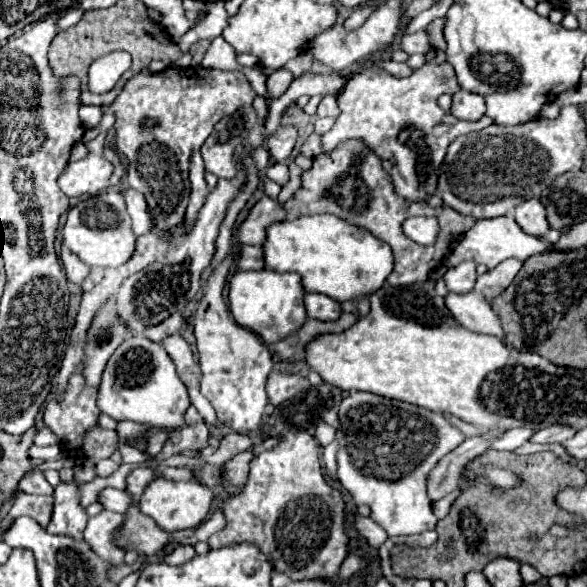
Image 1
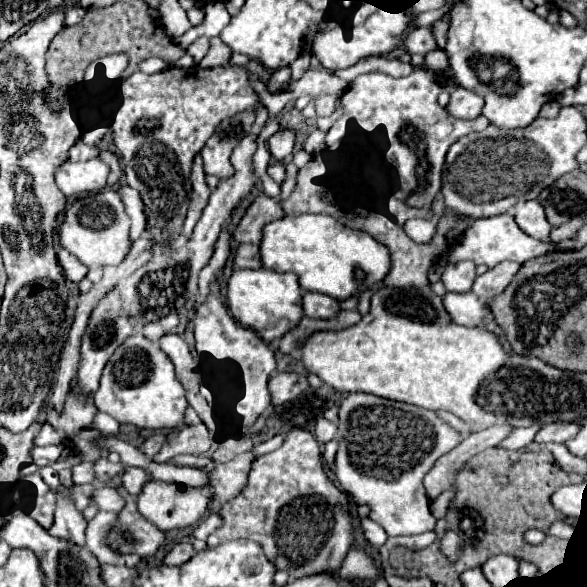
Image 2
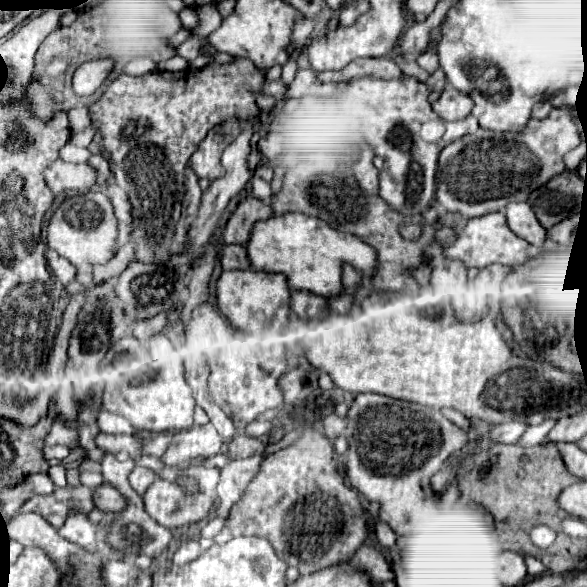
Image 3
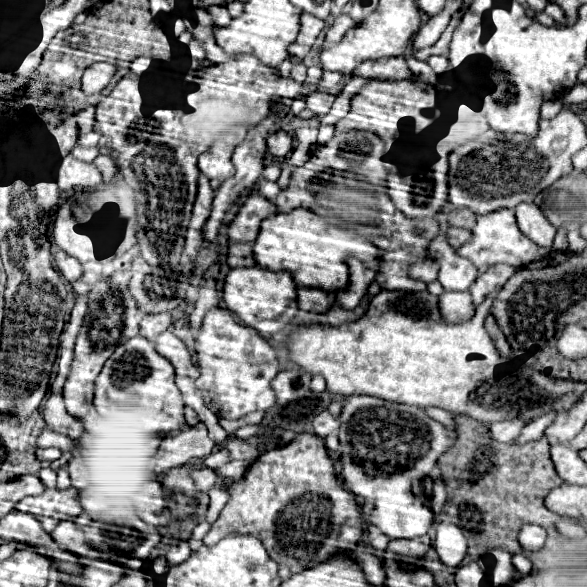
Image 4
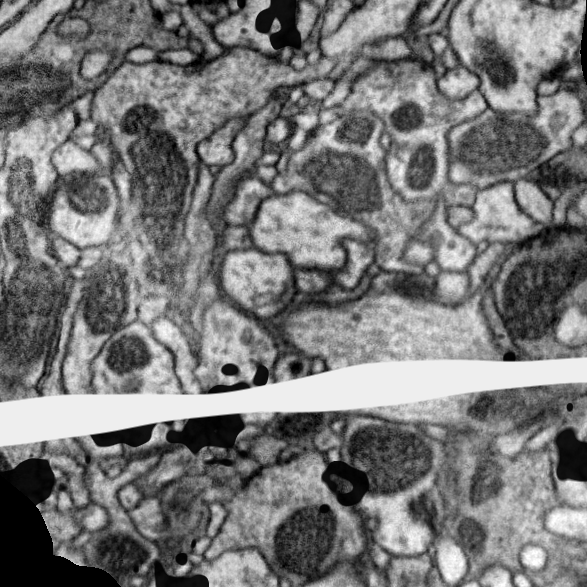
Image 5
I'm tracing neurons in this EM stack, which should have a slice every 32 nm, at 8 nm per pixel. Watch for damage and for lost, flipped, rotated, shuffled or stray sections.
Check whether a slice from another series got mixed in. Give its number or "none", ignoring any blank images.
none

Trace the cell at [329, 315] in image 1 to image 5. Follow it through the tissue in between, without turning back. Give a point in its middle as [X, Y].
[309, 282]

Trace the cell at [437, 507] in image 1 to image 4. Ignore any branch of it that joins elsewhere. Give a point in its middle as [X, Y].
[437, 503]

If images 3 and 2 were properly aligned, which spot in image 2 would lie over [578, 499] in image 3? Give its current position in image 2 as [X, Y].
[569, 500]

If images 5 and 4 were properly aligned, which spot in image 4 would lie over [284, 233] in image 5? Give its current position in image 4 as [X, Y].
[285, 250]

